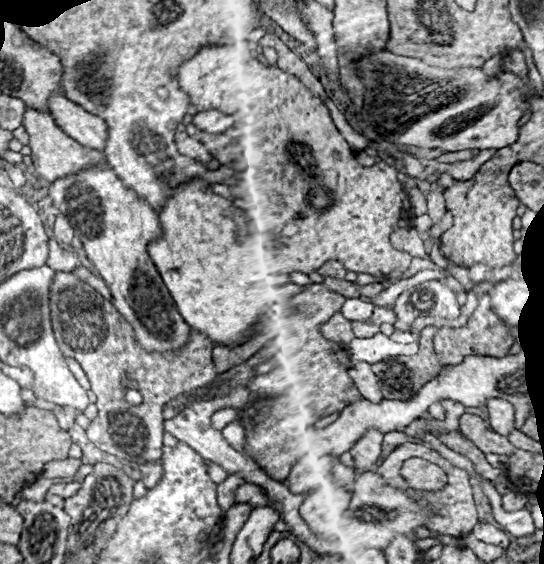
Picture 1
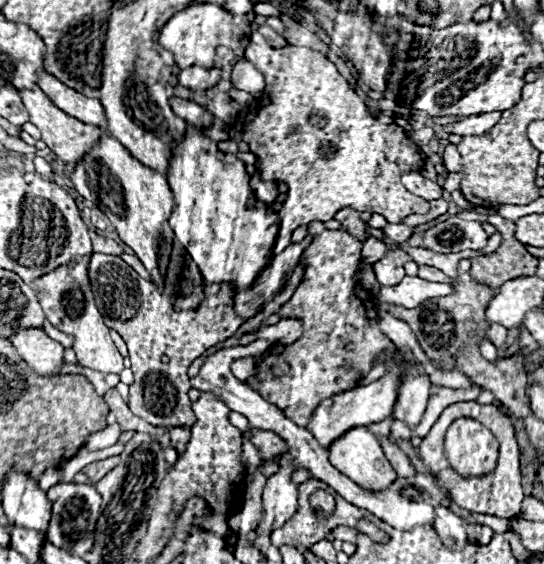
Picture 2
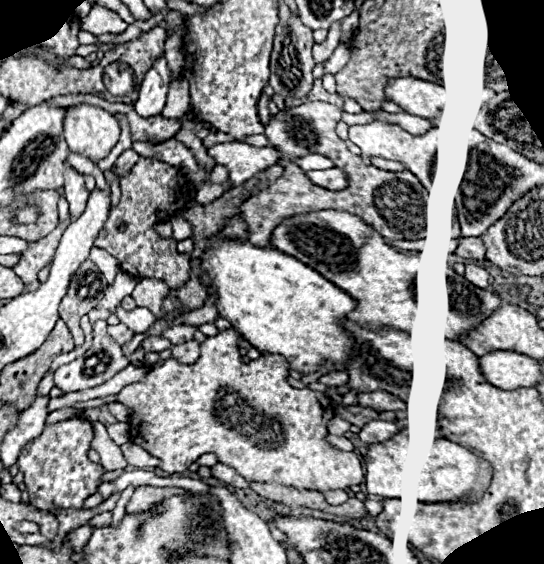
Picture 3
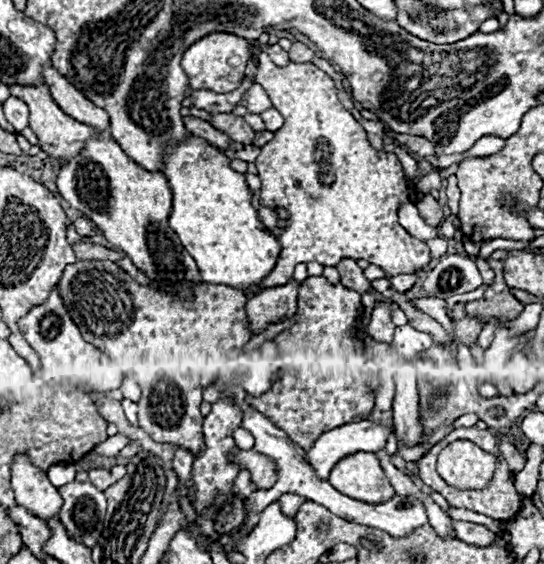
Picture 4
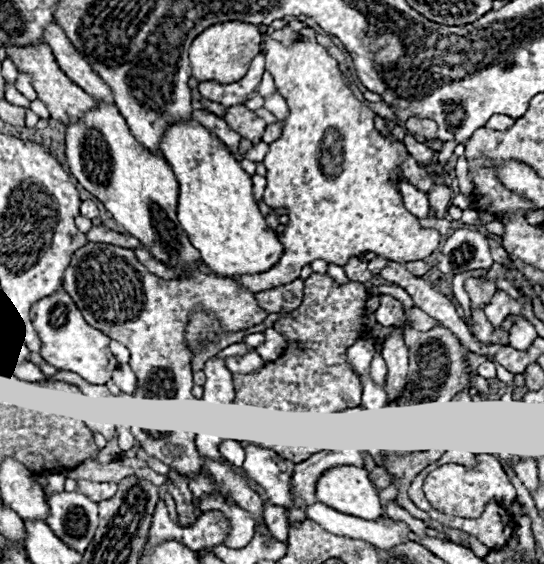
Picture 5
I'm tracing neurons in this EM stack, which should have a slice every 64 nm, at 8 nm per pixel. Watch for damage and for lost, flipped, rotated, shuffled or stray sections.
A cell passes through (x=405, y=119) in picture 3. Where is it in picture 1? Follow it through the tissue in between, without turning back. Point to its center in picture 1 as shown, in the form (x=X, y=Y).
(x=24, y=377)

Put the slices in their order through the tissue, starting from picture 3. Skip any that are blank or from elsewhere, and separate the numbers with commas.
3, 1, 2, 4, 5

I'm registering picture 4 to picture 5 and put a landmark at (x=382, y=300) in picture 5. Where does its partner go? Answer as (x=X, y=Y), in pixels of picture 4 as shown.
(x=373, y=315)

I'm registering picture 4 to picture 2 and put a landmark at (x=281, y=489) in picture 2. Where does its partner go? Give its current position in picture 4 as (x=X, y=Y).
(x=280, y=513)

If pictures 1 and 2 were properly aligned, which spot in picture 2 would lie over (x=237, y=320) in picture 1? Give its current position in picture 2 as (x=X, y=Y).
(x=256, y=270)

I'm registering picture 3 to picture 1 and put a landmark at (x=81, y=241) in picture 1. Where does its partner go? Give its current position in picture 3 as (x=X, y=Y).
(x=457, y=271)

